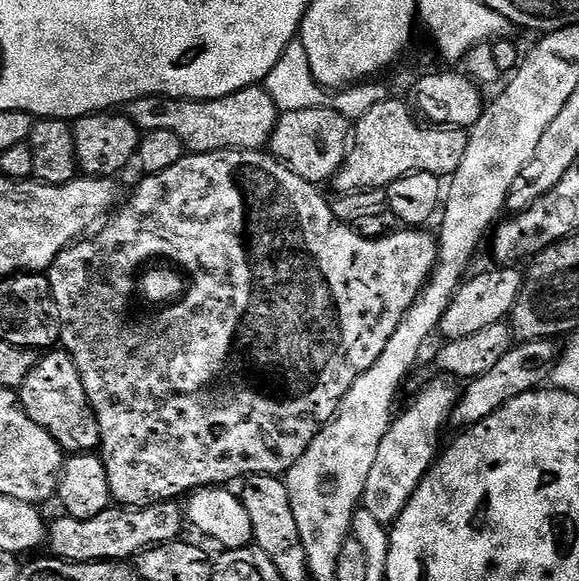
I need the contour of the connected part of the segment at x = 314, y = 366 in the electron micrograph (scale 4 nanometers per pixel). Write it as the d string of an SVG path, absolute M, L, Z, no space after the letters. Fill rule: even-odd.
M228 150L228 151L212 151L212 152L211 152L211 153L199 153L199 154L198 154L198 155L195 155L195 154L192 154L192 153L187 153L187 154L186 154L186 155L185 155L185 156L184 156L184 157L183 157L183 158L181 158L181 159L180 159L180 160L179 160L179 161L175 161L175 165L171 165L171 169L163 169L163 173L155 173L155 174L154 174L154 175L145 175L145 176L144 176L144 178L142 178L142 180L143 180L143 181L142 181L142 183L141 183L141 184L139 184L139 185L138 185L138 187L137 187L137 188L135 188L135 189L134 189L134 191L133 191L133 196L131 196L131 197L130 197L130 199L129 199L129 200L127 200L127 201L126 201L126 203L125 203L125 207L124 207L124 203L123 203L123 205L121 205L121 206L118 206L118 207L117 207L117 208L116 208L116 211L115 211L115 214L114 214L114 215L113 215L113 216L112 216L112 218L110 218L110 219L109 219L109 220L108 220L108 222L106 222L106 223L105 223L105 224L104 224L104 226L102 226L102 227L101 227L101 228L100 228L100 230L98 230L98 231L97 231L97 232L96 232L96 233L93 233L93 234L90 234L90 235L89 235L89 236L88 236L88 237L86 237L86 238L84 238L84 239L78 239L78 240L77 240L77 242L75 242L75 243L70 243L70 244L69 244L69 246L68 246L68 247L65 247L65 248L64 248L64 249L63 249L63 253L59 253L59 257L55 257L55 261L54 261L54 262L53 262L53 264L52 264L52 265L50 265L50 267L49 267L49 269L48 269L48 272L47 272L47 274L48 274L48 276L49 276L49 284L50 284L50 285L51 285L51 289L52 289L52 290L53 290L53 300L54 300L54 301L55 301L55 305L56 305L56 306L57 306L57 315L58 315L58 317L60 317L60 318L61 318L61 338L60 338L60 340L59 340L59 343L60 343L60 346L61 346L61 347L62 347L62 348L63 348L63 349L64 349L64 351L65 351L65 352L67 352L67 354L69 354L69 356L70 356L70 357L72 357L72 358L73 358L73 364L74 364L74 365L75 365L75 369L79 369L79 373L80 373L80 374L81 374L81 380L82 380L82 381L83 381L83 389L87 389L87 397L88 397L88 398L89 398L89 401L90 401L90 403L92 403L92 404L93 404L93 412L94 412L94 413L95 413L95 417L96 417L96 418L97 418L97 420L98 420L98 421L99 421L99 425L100 425L100 426L101 426L101 446L100 446L100 448L99 448L99 454L100 454L100 456L101 456L101 460L103 460L103 462L104 462L104 463L105 463L105 468L106 468L106 469L107 469L107 485L111 485L111 493L112 493L112 494L113 494L113 499L114 499L114 500L116 500L116 502L117 502L117 503L118 503L118 504L120 504L120 506L122 506L122 507L149 507L149 506L151 506L151 504L153 504L153 503L168 503L168 502L170 502L170 501L177 501L177 500L180 500L180 499L181 499L181 498L182 498L182 497L185 497L185 496L188 496L188 495L189 495L189 494L190 494L190 493L192 493L192 492L194 492L194 491L196 491L196 490L198 490L198 489L200 489L200 488L202 488L202 487L215 487L215 486L218 486L218 485L229 485L229 482L231 482L231 481L232 481L232 479L237 479L237 480L236 480L236 481L241 481L241 480L244 480L244 478L245 478L245 476L246 476L246 475L276 475L276 476L278 476L278 477L281 477L281 476L284 476L284 474L285 474L285 472L286 472L286 471L290 471L290 469L292 469L292 467L293 467L293 466L294 466L294 465L295 465L295 461L299 461L299 457L303 457L303 453L307 453L307 449L308 449L308 448L309 448L309 446L310 446L310 445L311 445L311 441L315 441L315 437L316 437L316 436L317 436L317 435L318 435L318 433L320 433L320 432L321 432L321 431L322 431L322 429L324 429L324 427L325 427L325 426L327 426L327 424L328 424L328 423L329 423L329 422L330 422L330 421L331 421L331 420L332 420L332 419L333 419L333 416L334 416L334 415L336 415L336 414L337 414L337 410L339 410L339 408L341 408L341 402L342 402L342 401L343 401L343 397L347 397L347 389L351 389L351 385L355 385L355 381L356 381L356 380L357 380L357 378L358 378L358 377L360 377L360 376L361 376L361 374L362 374L362 373L363 373L363 372L364 372L364 371L366 371L366 370L367 370L367 369L371 369L371 365L375 365L375 361L379 361L379 357L380 357L380 355L381 355L381 354L383 354L383 349L387 349L387 341L391 341L391 336L392 336L392 335L394 335L394 333L395 333L395 329L399 329L399 321L403 321L403 317L404 317L404 316L405 316L405 314L406 314L406 313L407 313L407 309L411 309L411 305L412 305L412 304L413 304L413 302L415 302L415 301L416 301L416 300L417 300L417 298L418 298L418 297L419 297L419 293L420 293L420 292L421 292L421 291L422 291L422 290L423 290L423 288L424 288L424 287L425 287L425 284L426 284L426 283L428 283L428 281L429 281L429 277L430 277L430 275L432 275L432 273L433 273L433 269L434 269L434 267L436 267L436 265L437 265L437 246L438 246L438 244L439 244L439 243L438 243L438 240L437 240L437 239L436 239L436 238L434 238L434 236L433 236L433 239L432 239L432 237L431 237L431 236L429 236L429 235L428 235L428 233L427 233L427 232L425 232L425 229L398 229L398 230L396 230L396 231L394 231L394 232L393 232L393 234L391 234L391 235L382 235L382 236L381 236L381 238L379 238L379 239L368 239L368 238L367 238L367 237L363 237L363 236L362 236L362 235L360 235L360 233L358 233L358 231L354 231L354 230L353 230L353 228L352 228L352 226L350 226L350 224L347 224L347 223L344 223L344 222L343 222L343 221L339 221L339 217L335 217L335 213L334 213L334 212L333 212L333 209L332 209L332 206L331 206L331 203L330 203L330 200L329 200L329 199L328 199L328 198L327 198L327 199L326 199L326 200L325 200L325 199L324 199L324 197L323 197L323 196L321 196L321 195L320 195L320 193L319 193L319 192L317 192L317 191L320 191L320 190L318 190L318 188L317 188L317 187L316 187L316 186L314 186L314 184L312 184L312 183L308 183L308 182L307 182L307 181L303 181L303 177L299 177L299 173L295 173L295 172L294 172L294 171L293 171L293 170L291 170L291 168L289 168L289 167L288 167L288 165L287 165L287 164L285 164L285 163L280 163L280 161L278 161L278 159L274 159L274 158L273 158L273 156L272 156L272 154L269 154L269 153L266 153L266 152L265 152L265 151L264 151L264 150L260 150L260 151L231 151L231 150ZM154 261L164 261L164 262L165 262L165 263L166 263L166 264L169 264L169 265L176 265L176 266L177 266L177 267L178 267L178 268L180 268L180 270L181 270L181 271L182 271L182 272L184 272L184 274L185 274L185 275L186 275L186 276L189 276L189 275L193 275L193 283L192 283L192 279L191 279L191 282L190 282L190 283L189 283L189 284L188 284L188 287L187 287L187 290L186 290L186 292L185 292L185 294L184 294L184 295L182 295L182 296L181 296L181 298L180 298L180 299L178 299L178 300L176 300L176 301L174 301L174 302L172 302L172 303L170 303L170 304L168 304L168 305L165 305L165 306L162 306L162 307L161 307L161 308L160 308L160 309L157 309L157 310L154 310L154 311L157 311L157 312L155 312L155 313L154 313L154 315L145 315L145 316L143 316L143 317L142 317L142 319L128 319L128 317L127 317L127 316L125 316L125 315L124 315L124 311L125 311L125 310L127 310L127 309L128 309L128 307L129 307L129 298L131 298L131 297L132 297L132 295L133 295L133 291L134 291L134 295L135 295L135 288L136 288L136 287L137 287L137 286L138 286L138 283L139 283L139 279L138 279L138 276L140 276L140 275L141 275L141 274L142 274L142 271L143 271L143 268L144 268L144 267L145 267L145 266L146 266L146 265L149 265L149 264L152 264L152 263L153 263L153 262L154 262Z

